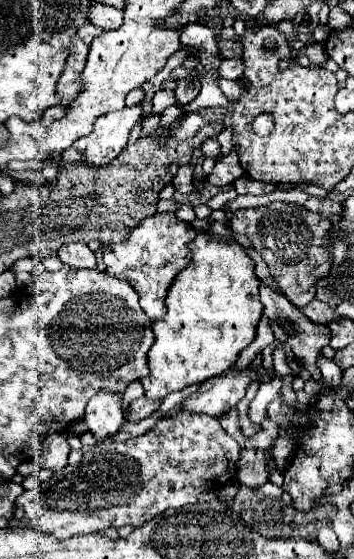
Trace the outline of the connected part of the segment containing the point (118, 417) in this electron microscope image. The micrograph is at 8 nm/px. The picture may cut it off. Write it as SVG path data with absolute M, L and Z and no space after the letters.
M99 393L95 395L83 413L83 421L87 425L87 431L95 435L97 441L103 441L111 435L115 435L121 427L123 413L123 397L121 395L107 395L107 393Z

